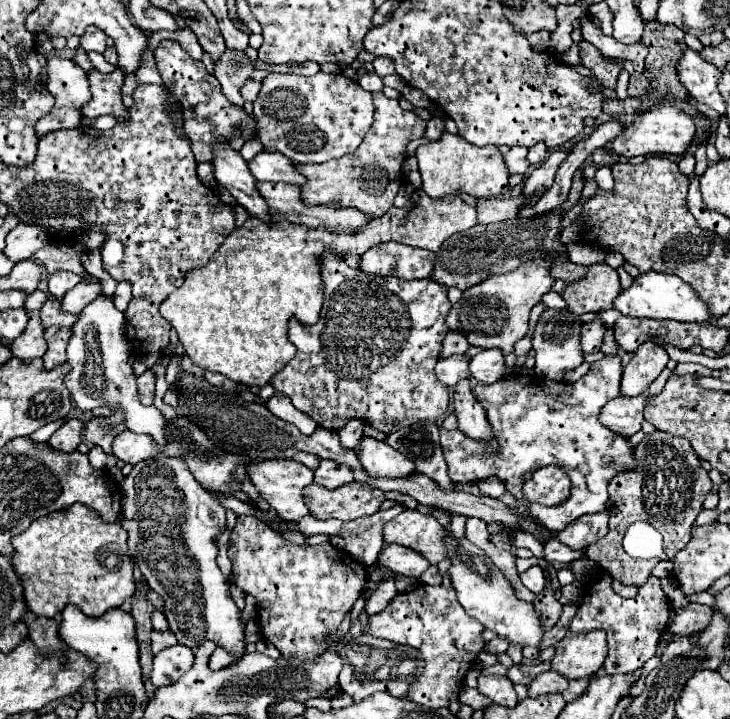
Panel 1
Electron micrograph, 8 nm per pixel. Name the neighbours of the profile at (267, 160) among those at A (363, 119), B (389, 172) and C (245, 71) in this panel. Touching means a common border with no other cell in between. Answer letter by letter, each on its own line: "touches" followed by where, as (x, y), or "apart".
A: touches (283, 155)
B: touches (303, 175)
C: apart

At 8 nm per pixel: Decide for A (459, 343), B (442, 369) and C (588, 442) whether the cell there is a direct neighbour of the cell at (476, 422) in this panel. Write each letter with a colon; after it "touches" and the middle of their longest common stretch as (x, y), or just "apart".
A: apart
B: touches (461, 379)
C: touches (485, 414)

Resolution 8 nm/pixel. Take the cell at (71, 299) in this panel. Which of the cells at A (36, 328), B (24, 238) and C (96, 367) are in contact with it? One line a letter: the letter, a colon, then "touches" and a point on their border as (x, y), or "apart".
A: apart
B: apart
C: touches (88, 303)

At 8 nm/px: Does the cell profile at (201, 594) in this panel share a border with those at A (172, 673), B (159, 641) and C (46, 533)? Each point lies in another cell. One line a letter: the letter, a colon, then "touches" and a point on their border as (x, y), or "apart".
A: touches (186, 645)
B: touches (175, 636)
C: touches (126, 541)

